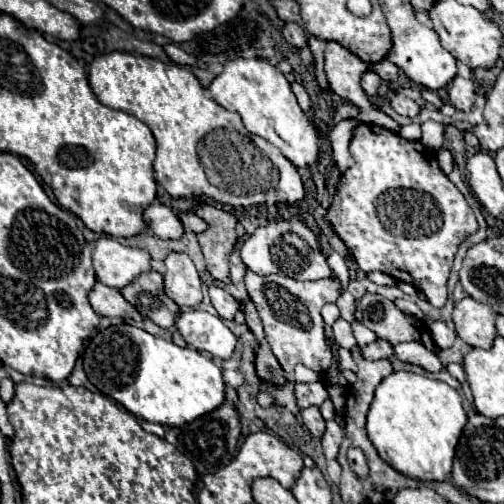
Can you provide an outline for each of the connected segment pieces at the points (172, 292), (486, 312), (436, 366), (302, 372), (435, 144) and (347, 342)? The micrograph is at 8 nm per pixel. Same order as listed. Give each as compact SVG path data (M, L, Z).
M170 253L166 257L164 291L180 307L196 307L202 301L202 281L192 259L186 253Z
M464 297L460 303L456 303L452 319L456 323L456 333L464 343L480 349L492 347L496 337L496 311L490 305Z
M398 343L394 345L394 355L402 361L402 363L410 363L410 365L420 365L422 369L430 371L430 373L438 373L442 369L438 357L428 351L422 343Z
M298 365L296 371L294 371L294 381L296 383L312 383L312 381L318 381L318 379L320 379L320 375L316 371L304 367L304 365Z
M426 121L421 125L420 141L430 150L438 151L444 141L444 125L436 121Z
M338 319L338 321L332 325L332 329L334 329L334 339L336 339L336 343L338 343L340 347L344 347L344 349L348 349L348 351L356 347L356 339L354 339L354 335L352 335L352 327L350 327L348 321Z

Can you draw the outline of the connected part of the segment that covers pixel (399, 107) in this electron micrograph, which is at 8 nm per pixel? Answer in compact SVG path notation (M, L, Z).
M396 95L390 105L392 105L392 109L394 109L396 113L406 115L406 117L410 117L410 119L416 119L416 117L420 115L420 105L416 105L412 99L408 99L408 97L404 97L404 95Z

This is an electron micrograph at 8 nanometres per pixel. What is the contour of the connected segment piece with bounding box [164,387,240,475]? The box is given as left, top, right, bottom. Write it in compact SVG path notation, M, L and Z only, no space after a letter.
M226 389L226 403L222 403L216 411L202 415L200 419L196 419L194 423L186 425L184 431L182 427L172 427L164 439L168 443L172 443L178 451L182 451L196 467L196 471L200 475L210 475L216 473L220 467L226 467L234 455L236 455L236 447L238 447L238 437L240 437L240 417L236 413L236 409L232 405L238 403L238 395L234 389Z

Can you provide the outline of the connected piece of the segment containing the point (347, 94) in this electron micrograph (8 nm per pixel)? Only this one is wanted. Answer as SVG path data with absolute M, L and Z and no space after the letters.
M332 41L326 43L324 57L326 57L324 71L328 77L330 89L360 109L358 121L380 125L380 127L386 127L396 133L400 129L400 125L394 119L390 119L388 115L384 115L382 111L374 109L370 99L366 97L364 89L360 87L360 77L364 71L368 71L368 65L360 63L360 59L356 59L356 55L352 55L350 51L344 51L344 47L340 47L340 43L332 43Z

